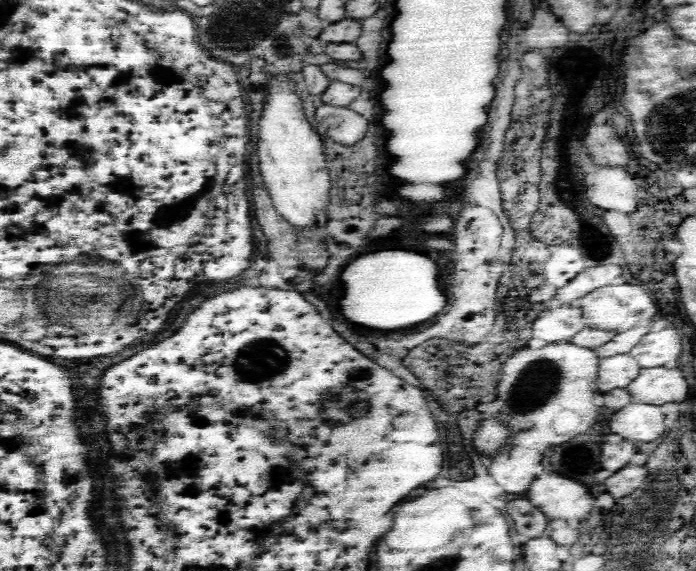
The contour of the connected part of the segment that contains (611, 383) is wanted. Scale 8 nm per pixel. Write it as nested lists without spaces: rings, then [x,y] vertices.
[[[618,354],[612,358],[600,360],[598,370],[598,390],[610,392],[610,390],[626,390],[628,384],[632,384],[638,378],[640,364],[630,354]]]

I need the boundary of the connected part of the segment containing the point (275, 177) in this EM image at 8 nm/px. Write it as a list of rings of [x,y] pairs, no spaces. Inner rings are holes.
[[[280,78],[280,82],[272,86],[272,98],[268,98],[264,106],[258,132],[258,160],[264,184],[280,216],[296,228],[314,226],[318,214],[322,214],[330,202],[330,178],[320,134],[316,134],[314,124],[306,120],[302,102],[294,94],[288,78]]]

